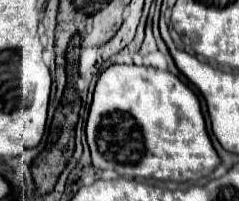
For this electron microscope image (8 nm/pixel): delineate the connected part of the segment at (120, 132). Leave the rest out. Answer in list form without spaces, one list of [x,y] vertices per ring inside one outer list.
[[[111,65],[101,73],[89,109],[87,143],[95,169],[113,169],[121,177],[131,179],[159,179],[183,183],[199,179],[201,175],[211,175],[213,169],[221,163],[207,135],[197,95],[173,73],[143,65]]]

